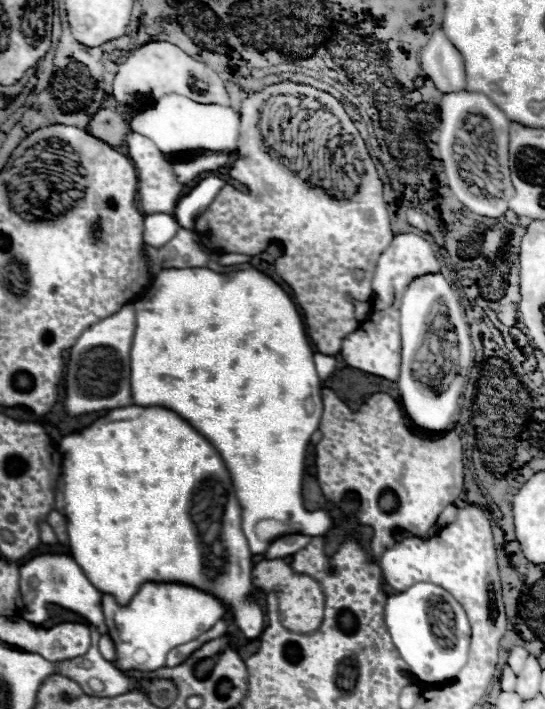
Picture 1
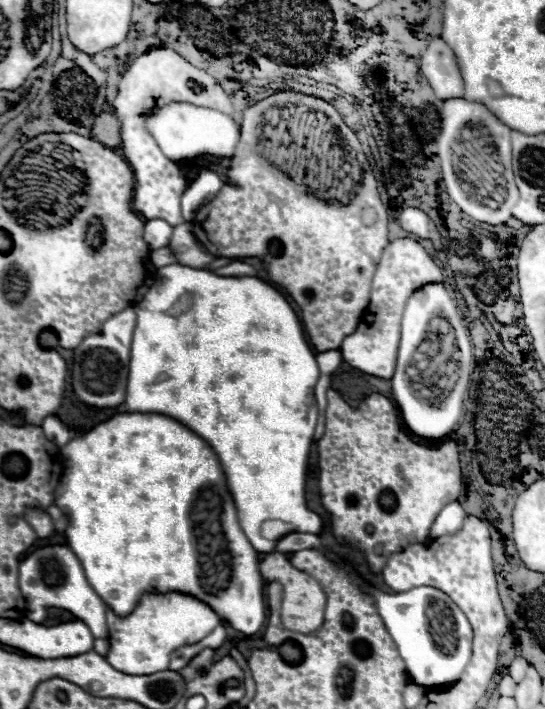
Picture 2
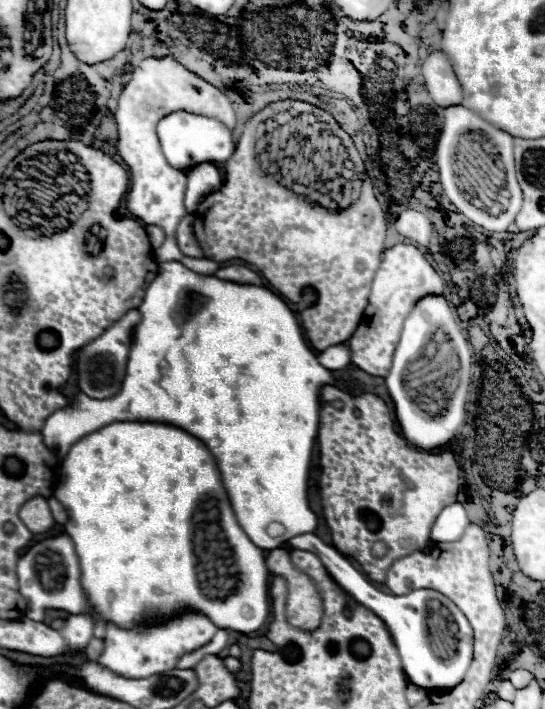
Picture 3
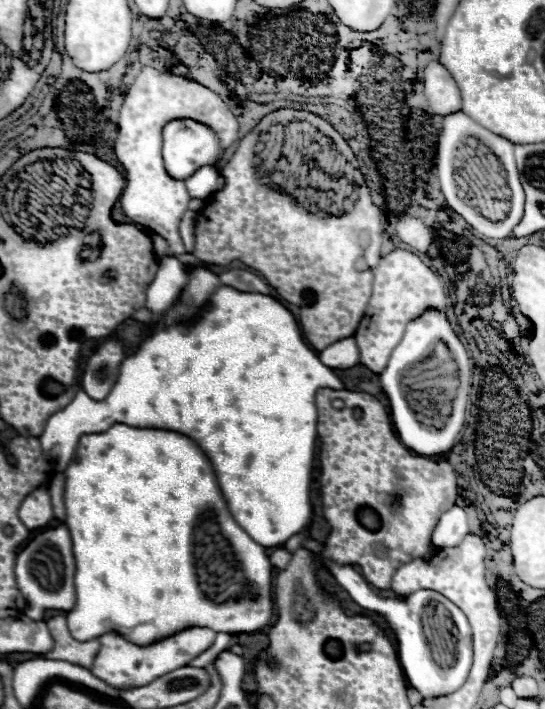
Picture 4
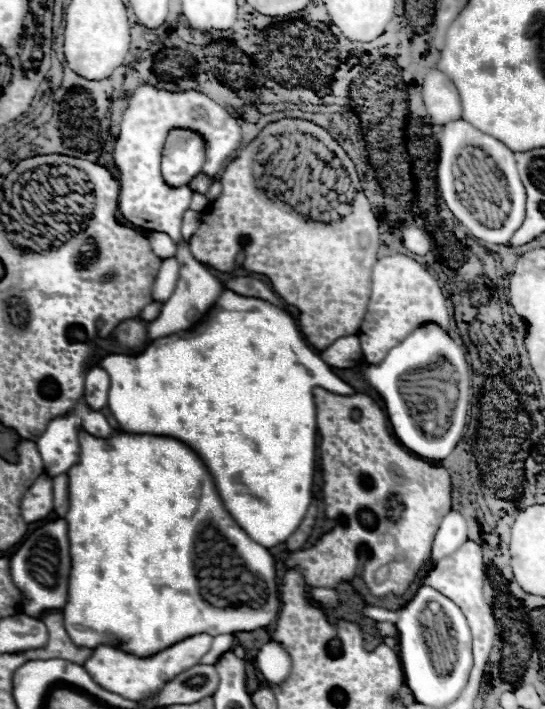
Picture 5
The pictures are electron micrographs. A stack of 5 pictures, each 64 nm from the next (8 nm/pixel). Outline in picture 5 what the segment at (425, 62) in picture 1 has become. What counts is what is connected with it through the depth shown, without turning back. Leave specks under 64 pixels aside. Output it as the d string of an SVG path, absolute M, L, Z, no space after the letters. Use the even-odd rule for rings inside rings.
M436 68L430 70L424 78L422 98L430 118L436 124L446 124L462 116L462 104L460 104L460 96L456 94L456 86L452 84L452 80L448 80L444 72Z

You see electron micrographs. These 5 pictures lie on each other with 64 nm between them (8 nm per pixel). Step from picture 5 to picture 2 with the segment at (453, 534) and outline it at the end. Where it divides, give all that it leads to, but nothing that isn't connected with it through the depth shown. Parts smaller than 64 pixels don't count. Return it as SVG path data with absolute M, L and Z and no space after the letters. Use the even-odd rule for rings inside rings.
M452 502L438 514L436 522L432 524L430 536L438 538L438 536L444 536L444 534L452 534L462 526L462 520L464 520L464 508L456 502Z

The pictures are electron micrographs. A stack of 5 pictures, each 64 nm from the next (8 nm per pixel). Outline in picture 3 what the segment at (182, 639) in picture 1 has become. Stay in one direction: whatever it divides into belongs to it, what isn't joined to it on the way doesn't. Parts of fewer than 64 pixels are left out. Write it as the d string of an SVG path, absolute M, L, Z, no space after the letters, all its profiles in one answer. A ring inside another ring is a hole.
M188 610L166 622L136 628L120 628L108 622L104 636L104 652L98 662L126 678L148 678L152 674L172 670L182 652L192 652L198 646L206 644L216 634L216 630L218 628L212 624L212 620L196 610Z

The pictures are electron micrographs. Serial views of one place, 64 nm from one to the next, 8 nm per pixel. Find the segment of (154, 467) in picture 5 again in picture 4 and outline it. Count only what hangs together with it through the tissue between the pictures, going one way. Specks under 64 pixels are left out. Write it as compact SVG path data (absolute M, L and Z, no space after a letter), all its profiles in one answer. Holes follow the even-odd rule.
M114 424L100 434L84 434L76 446L76 456L68 464L64 474L64 504L66 504L66 528L72 536L72 550L76 558L76 608L66 614L68 632L78 642L100 638L104 632L118 632L136 644L150 644L156 638L170 636L188 626L208 626L214 632L256 632L264 628L274 612L272 602L272 564L266 548L256 544L232 518L228 504L220 492L214 468L208 456L192 444L184 434L168 430L134 428L126 424Z

